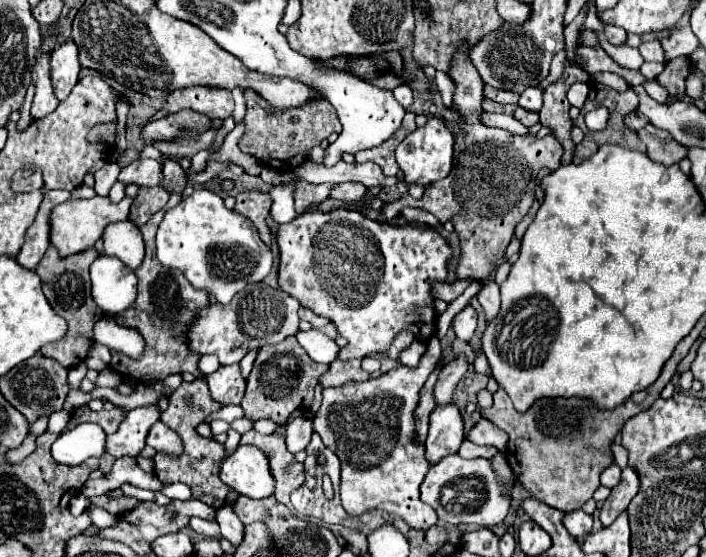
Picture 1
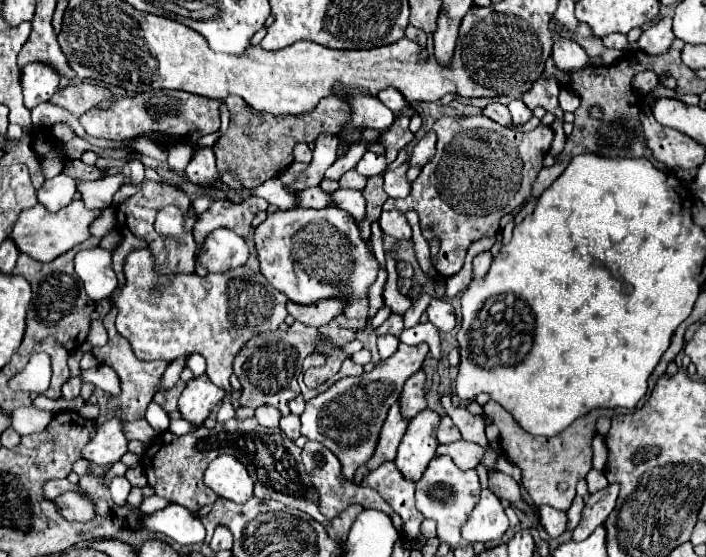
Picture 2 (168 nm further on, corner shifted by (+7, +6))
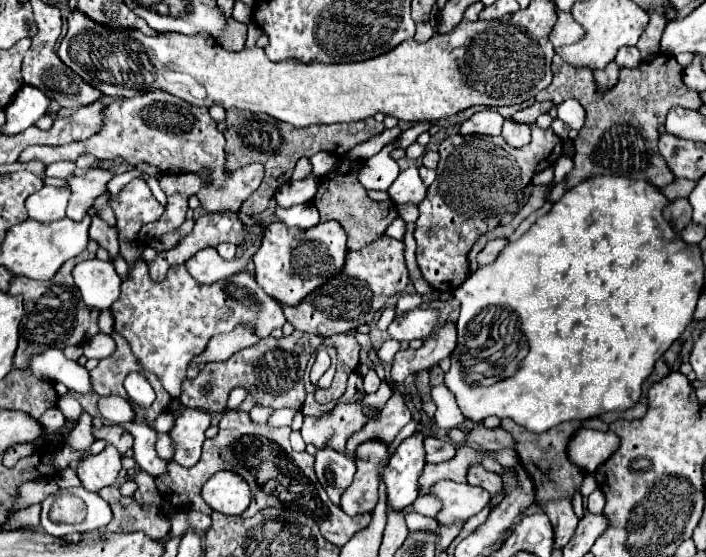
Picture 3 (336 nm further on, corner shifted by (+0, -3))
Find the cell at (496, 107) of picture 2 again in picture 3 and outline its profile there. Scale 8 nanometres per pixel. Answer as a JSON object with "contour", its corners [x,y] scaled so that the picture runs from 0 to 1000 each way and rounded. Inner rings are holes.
{"contour":[[[680,197],[666,215],[660,215],[652,226],[652,241],[691,241],[691,244],[708,244],[711,241],[714,212],[700,197]]]}

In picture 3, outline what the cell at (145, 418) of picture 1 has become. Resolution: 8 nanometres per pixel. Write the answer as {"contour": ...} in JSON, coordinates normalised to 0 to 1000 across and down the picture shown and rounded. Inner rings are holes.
{"contour":[[[150,797],[150,804],[142,815],[127,815],[108,837],[116,873],[122,873],[127,883],[139,883],[147,873],[161,869],[170,844],[173,815],[159,797]]]}

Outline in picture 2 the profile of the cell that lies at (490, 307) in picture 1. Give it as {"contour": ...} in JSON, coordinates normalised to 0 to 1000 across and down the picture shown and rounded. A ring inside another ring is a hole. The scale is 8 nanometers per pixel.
{"contour":[[[684,451],[684,454],[678,454],[678,458],[670,465],[670,494],[684,497],[684,494],[693,487],[695,469],[698,469],[695,451]]]}

